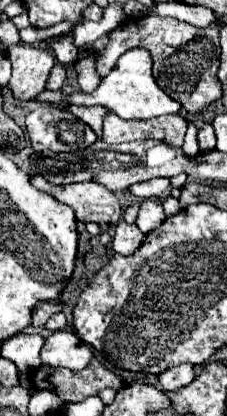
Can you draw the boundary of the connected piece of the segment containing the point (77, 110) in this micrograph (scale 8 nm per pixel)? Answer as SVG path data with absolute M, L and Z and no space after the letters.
M69 105L69 111L75 113L77 117L81 117L85 123L89 123L93 127L97 138L102 139L103 115L107 113L103 107L77 107L77 105Z

